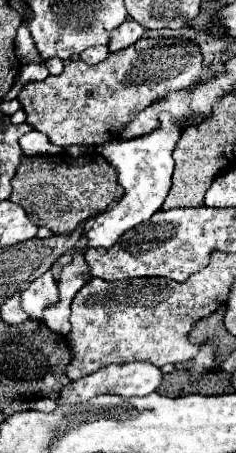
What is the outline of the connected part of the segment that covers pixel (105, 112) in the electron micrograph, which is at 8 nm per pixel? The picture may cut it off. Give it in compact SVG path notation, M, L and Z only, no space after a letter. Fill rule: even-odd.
M141 38L129 48L109 54L101 64L95 66L89 66L83 60L71 60L59 76L47 76L41 82L25 84L19 90L17 100L21 102L21 108L27 114L27 124L47 134L53 144L99 146L109 140L119 140L123 128L133 120L133 114L145 110L149 104L159 102L169 92L191 88L199 80L201 70L203 70L201 50L189 38L155 38L155 40Z

